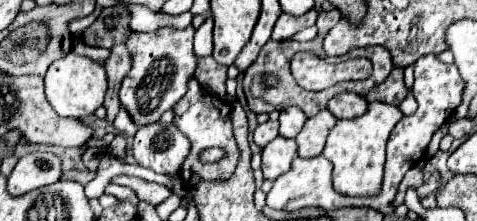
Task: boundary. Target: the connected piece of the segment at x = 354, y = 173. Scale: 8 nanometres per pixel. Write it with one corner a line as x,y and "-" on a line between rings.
372,102
368,104
366,114
352,118
352,120
338,120
336,126
330,130
326,146
322,156
326,156
334,164
334,188
336,192
348,194
348,196
370,196
376,194
382,184
382,166
386,160
384,148
386,140
400,122
404,114
396,106
388,106
384,102

